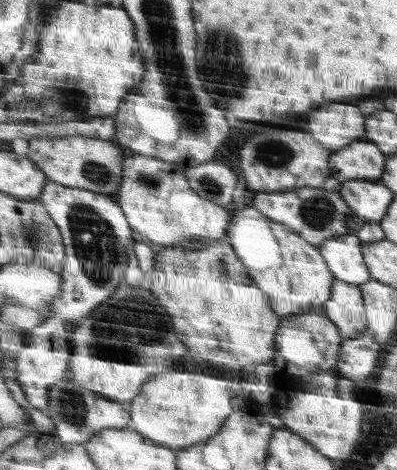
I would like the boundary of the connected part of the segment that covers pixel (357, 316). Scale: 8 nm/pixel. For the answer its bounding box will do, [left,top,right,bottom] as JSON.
[327,280,369,341]

